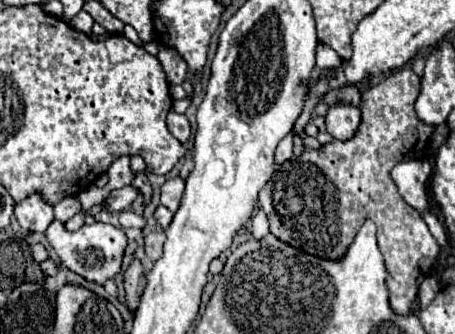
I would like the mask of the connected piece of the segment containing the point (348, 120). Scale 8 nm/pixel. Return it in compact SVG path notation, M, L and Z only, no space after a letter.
M338 103L338 105L330 107L330 111L326 115L326 131L338 141L348 141L358 131L360 117L362 117L362 113L358 115L358 107Z

